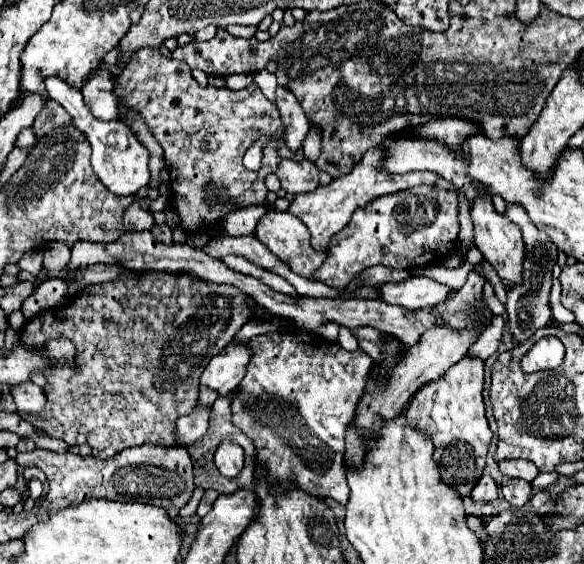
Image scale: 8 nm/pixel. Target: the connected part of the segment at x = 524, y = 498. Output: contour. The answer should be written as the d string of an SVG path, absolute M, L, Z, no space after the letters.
M503 477L501 483L503 497L513 505L513 507L523 507L531 499L531 485L523 479L513 479L513 477Z

